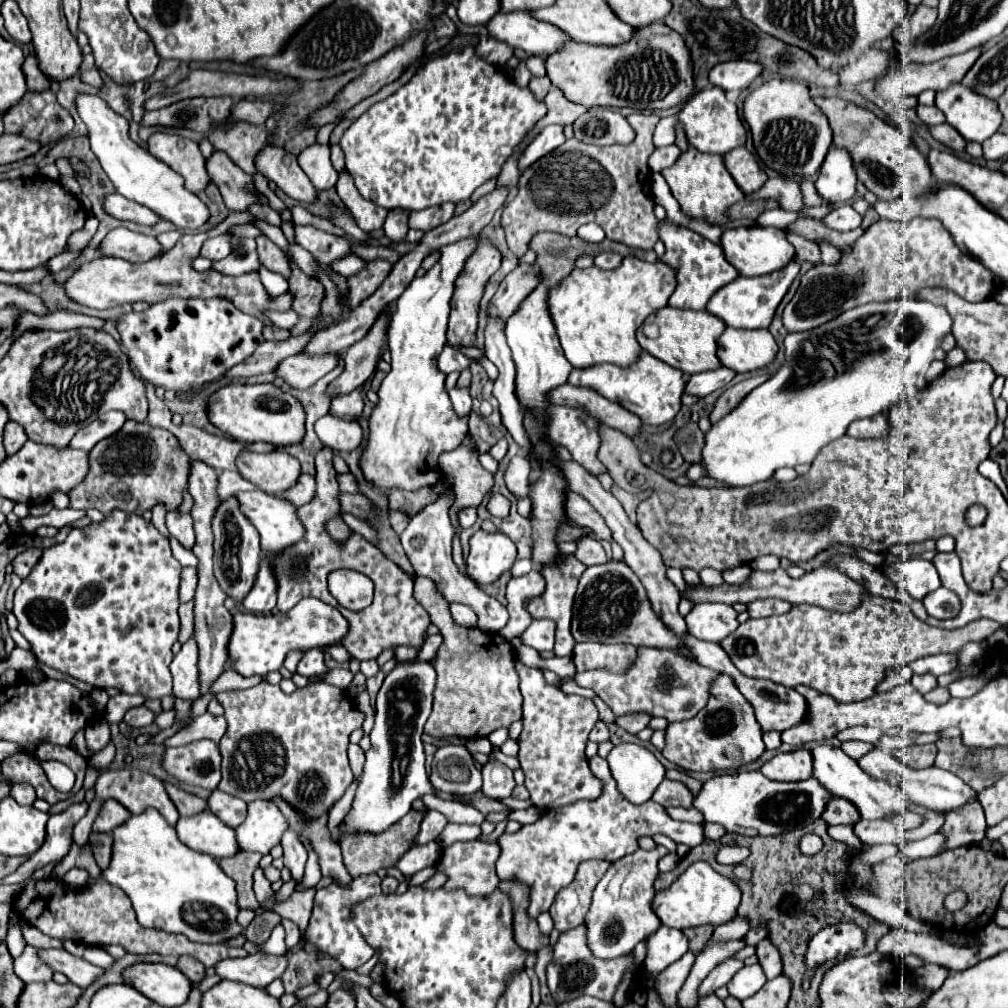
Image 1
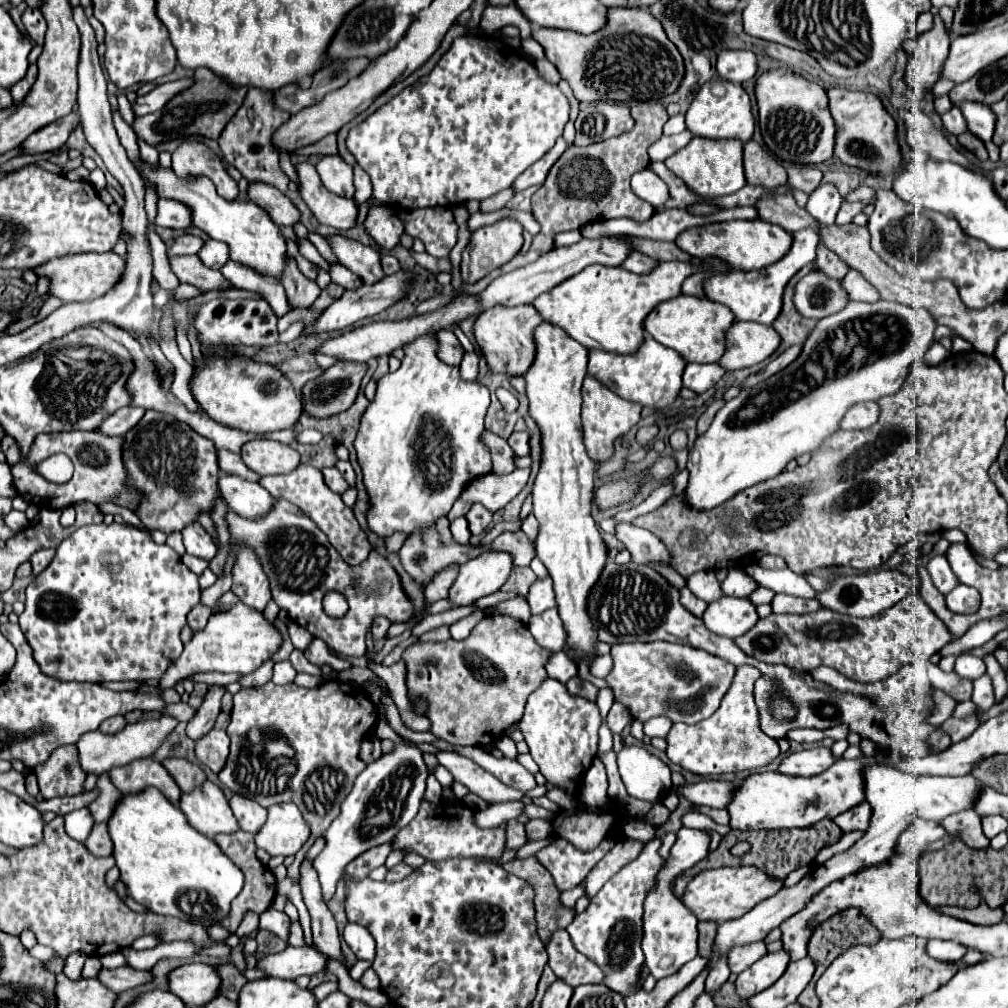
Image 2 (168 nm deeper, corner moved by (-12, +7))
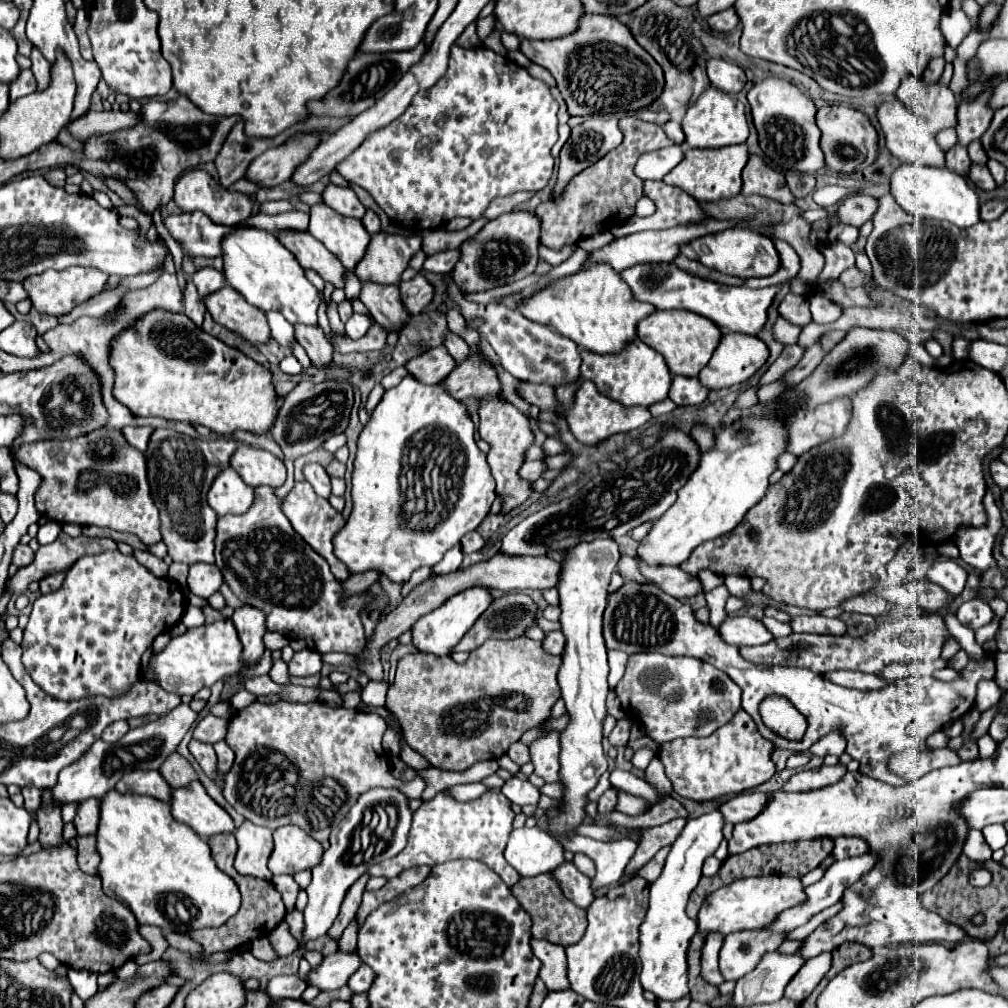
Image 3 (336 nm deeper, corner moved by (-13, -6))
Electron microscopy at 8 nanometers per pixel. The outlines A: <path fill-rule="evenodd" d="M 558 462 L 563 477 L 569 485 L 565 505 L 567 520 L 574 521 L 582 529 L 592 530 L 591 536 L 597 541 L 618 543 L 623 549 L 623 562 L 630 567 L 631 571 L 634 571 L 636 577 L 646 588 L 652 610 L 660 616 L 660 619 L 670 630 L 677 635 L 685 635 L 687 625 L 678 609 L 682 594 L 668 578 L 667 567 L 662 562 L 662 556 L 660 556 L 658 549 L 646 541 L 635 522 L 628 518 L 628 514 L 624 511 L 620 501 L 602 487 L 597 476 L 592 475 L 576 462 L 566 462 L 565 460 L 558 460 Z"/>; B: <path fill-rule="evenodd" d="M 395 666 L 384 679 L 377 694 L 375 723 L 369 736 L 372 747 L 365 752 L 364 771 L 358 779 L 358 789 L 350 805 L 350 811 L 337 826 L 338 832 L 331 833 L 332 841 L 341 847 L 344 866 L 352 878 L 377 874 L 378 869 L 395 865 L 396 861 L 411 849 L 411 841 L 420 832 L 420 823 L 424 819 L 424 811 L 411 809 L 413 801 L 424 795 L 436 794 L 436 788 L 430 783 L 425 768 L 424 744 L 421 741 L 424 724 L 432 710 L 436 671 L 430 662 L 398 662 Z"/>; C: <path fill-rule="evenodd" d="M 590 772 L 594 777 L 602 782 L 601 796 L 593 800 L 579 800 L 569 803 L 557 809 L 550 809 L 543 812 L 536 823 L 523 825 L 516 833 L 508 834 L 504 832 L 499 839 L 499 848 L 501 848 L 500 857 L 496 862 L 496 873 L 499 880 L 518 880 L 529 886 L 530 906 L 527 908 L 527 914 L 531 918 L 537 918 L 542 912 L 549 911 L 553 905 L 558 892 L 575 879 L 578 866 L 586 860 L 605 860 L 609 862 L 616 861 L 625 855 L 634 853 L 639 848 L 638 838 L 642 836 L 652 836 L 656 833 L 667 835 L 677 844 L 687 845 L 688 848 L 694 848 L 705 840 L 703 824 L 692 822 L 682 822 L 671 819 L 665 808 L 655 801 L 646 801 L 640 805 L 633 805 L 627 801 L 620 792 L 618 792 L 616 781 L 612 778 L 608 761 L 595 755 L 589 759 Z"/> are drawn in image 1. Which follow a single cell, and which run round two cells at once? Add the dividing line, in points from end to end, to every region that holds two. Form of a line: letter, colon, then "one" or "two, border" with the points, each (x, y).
A: two, border (569, 490), (571, 489), (581, 495), (600, 515), (610, 530), (613, 541)
B: two, border (411, 809), (400, 820), (377, 834), (347, 834), (339, 844)
C: one

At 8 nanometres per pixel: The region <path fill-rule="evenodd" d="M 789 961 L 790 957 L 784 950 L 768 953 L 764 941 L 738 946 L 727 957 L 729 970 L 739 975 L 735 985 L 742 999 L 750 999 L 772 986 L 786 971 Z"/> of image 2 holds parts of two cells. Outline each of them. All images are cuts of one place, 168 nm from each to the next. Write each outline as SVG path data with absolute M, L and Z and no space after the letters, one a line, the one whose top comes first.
M764 941L753 942L753 945L738 946L729 952L729 957L727 957L729 970L740 975L754 962L763 958L766 953L768 953L768 949Z
M784 950L776 953L766 953L763 958L741 972L735 982L736 991L740 997L750 999L758 992L763 992L772 986L786 971L790 957Z

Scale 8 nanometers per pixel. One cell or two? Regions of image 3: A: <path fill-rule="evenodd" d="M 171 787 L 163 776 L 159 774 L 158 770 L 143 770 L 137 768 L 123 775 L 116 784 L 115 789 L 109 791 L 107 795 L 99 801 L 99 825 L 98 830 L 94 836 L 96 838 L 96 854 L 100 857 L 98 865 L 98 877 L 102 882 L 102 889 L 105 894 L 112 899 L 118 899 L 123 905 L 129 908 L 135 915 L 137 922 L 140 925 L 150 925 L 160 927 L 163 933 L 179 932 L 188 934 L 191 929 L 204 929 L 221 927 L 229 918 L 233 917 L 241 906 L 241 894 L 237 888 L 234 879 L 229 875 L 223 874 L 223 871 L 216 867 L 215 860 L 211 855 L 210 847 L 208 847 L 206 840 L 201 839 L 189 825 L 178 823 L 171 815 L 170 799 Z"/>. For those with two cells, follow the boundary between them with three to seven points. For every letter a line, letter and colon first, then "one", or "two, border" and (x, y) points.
A: two, border (115, 790), (121, 793), (145, 794), (169, 802)

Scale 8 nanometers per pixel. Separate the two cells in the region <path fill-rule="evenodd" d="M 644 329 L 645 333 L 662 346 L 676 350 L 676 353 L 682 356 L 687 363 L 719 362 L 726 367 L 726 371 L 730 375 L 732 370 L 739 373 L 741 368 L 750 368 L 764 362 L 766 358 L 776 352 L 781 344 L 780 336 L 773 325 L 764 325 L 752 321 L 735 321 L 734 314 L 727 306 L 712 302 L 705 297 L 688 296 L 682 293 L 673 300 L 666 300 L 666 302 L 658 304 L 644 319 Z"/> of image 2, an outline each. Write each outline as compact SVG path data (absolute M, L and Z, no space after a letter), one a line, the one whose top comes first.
M681 293L673 300L658 304L644 319L644 329L662 346L676 350L687 363L716 363L726 352L726 332L734 322L734 314L727 306Z
M735 321L726 332L726 352L719 364L725 366L730 375L732 370L739 373L741 368L750 368L764 362L766 358L776 352L780 344L780 336L773 325L764 325L752 321Z

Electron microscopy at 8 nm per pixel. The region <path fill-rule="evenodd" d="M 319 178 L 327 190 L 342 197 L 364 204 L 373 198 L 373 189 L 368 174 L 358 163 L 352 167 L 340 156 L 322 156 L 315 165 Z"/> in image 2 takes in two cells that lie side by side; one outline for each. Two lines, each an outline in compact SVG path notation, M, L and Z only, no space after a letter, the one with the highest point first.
M340 154L322 156L315 168L327 190L342 197L353 199L355 194L353 167L347 164Z
M358 163L353 167L353 183L355 194L353 199L359 204L364 204L370 198L373 198L373 189L368 174L359 166Z

